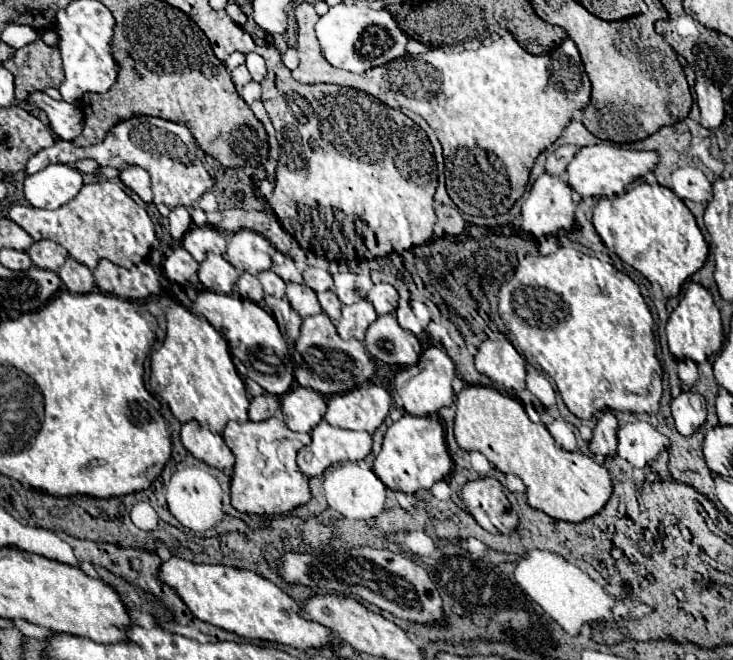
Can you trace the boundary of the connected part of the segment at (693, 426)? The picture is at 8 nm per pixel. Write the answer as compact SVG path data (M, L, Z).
M682 392L672 400L672 416L678 432L692 436L706 420L706 400L698 392Z

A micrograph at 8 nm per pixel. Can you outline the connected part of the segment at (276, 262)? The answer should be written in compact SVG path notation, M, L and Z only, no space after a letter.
M270 248L270 256L272 256L272 270L278 272L278 276L282 276L284 282L296 282L296 284L304 282L302 274L296 270L296 264L292 258L284 256L276 248Z

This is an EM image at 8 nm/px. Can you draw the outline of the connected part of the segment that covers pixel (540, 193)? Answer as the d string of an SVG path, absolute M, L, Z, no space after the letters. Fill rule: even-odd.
M540 174L538 180L532 184L530 188L530 196L522 206L522 230L526 234L532 234L534 238L542 238L548 234L558 232L560 228L570 230L574 224L574 210L576 204L572 200L572 188L560 180L558 176L550 176L550 174Z

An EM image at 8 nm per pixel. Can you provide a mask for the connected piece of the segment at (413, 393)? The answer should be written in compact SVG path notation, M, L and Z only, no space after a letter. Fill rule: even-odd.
M430 346L422 352L418 364L408 366L396 374L394 388L396 388L396 394L402 398L402 406L408 414L428 416L428 414L436 414L440 408L450 406L454 402L454 394L452 394L454 376L456 376L456 368L450 356L446 354L446 350Z

